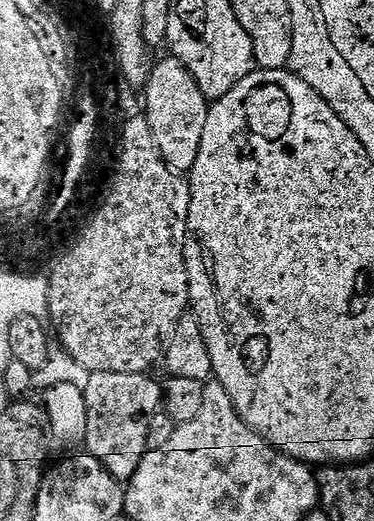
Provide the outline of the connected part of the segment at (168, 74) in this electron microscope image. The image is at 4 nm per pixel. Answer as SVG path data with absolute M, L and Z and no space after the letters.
M156 60L148 77L145 118L165 164L174 173L187 175L190 174L193 163L197 163L197 151L201 151L201 134L205 132L209 98L201 92L199 85L191 77L191 72L180 61L166 60Z

